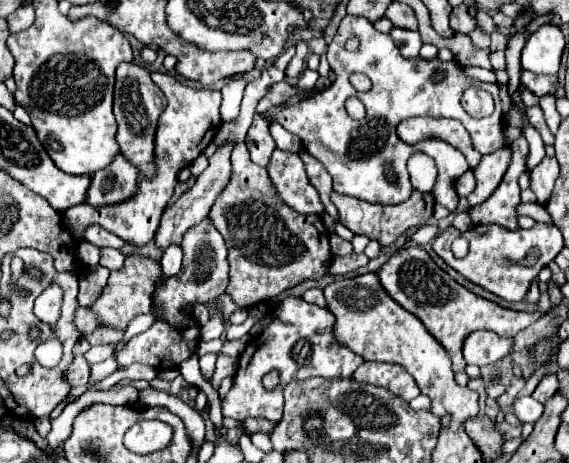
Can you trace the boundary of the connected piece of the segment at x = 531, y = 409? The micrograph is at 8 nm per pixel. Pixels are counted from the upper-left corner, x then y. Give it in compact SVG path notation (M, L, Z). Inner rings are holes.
M529 395L517 397L511 403L511 407L521 423L535 423L543 413L543 405L539 405L539 401L533 401L533 397L529 397Z

